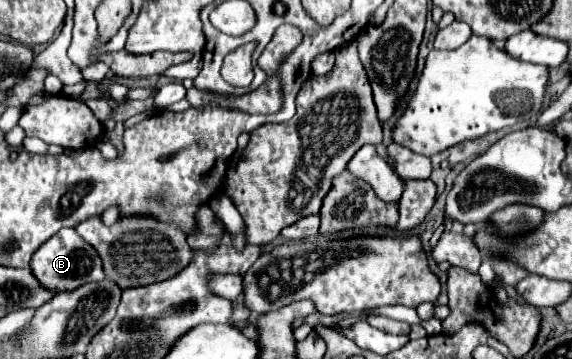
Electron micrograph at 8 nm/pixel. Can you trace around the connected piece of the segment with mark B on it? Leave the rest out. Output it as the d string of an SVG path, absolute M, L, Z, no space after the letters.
M66 227L62 231L58 231L54 237L50 237L50 243L44 243L36 253L34 259L30 263L34 275L38 277L38 281L44 287L50 287L52 291L60 293L60 291L72 291L84 283L90 281L102 281L104 275L104 267L102 267L102 259L98 255L98 251L86 243L76 229Z

